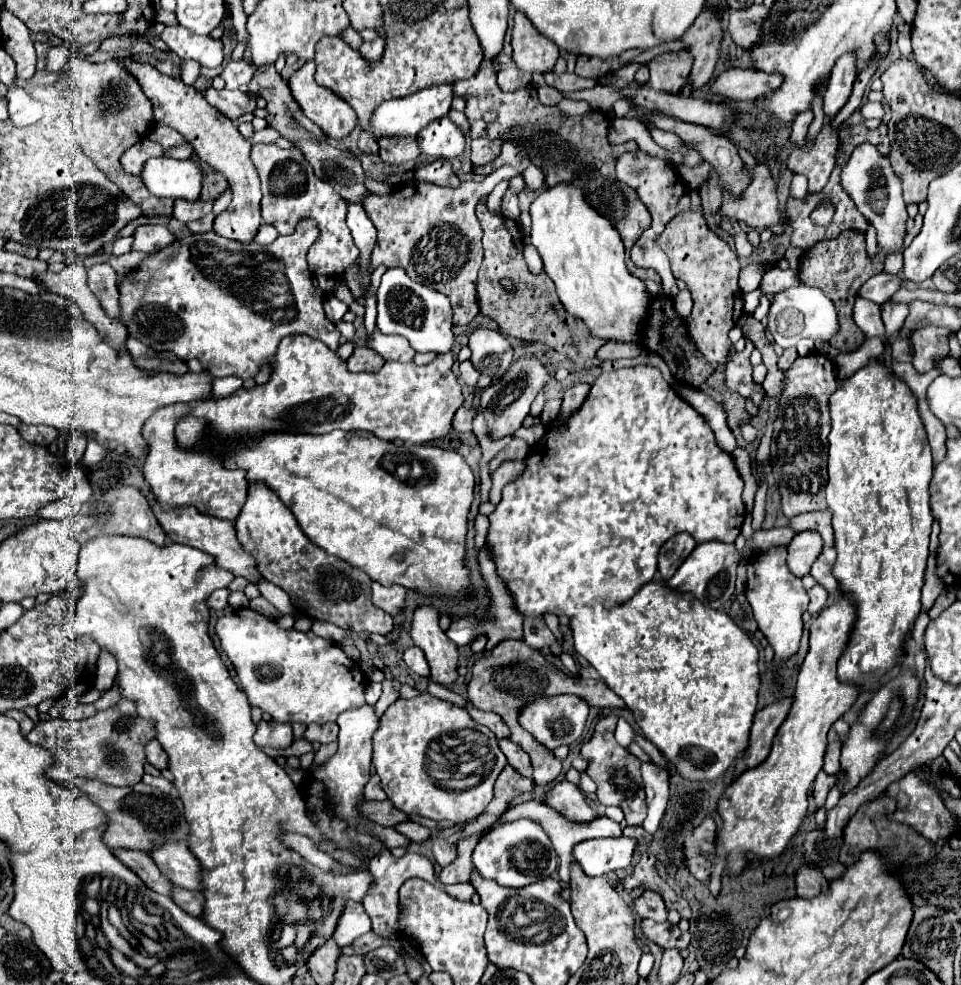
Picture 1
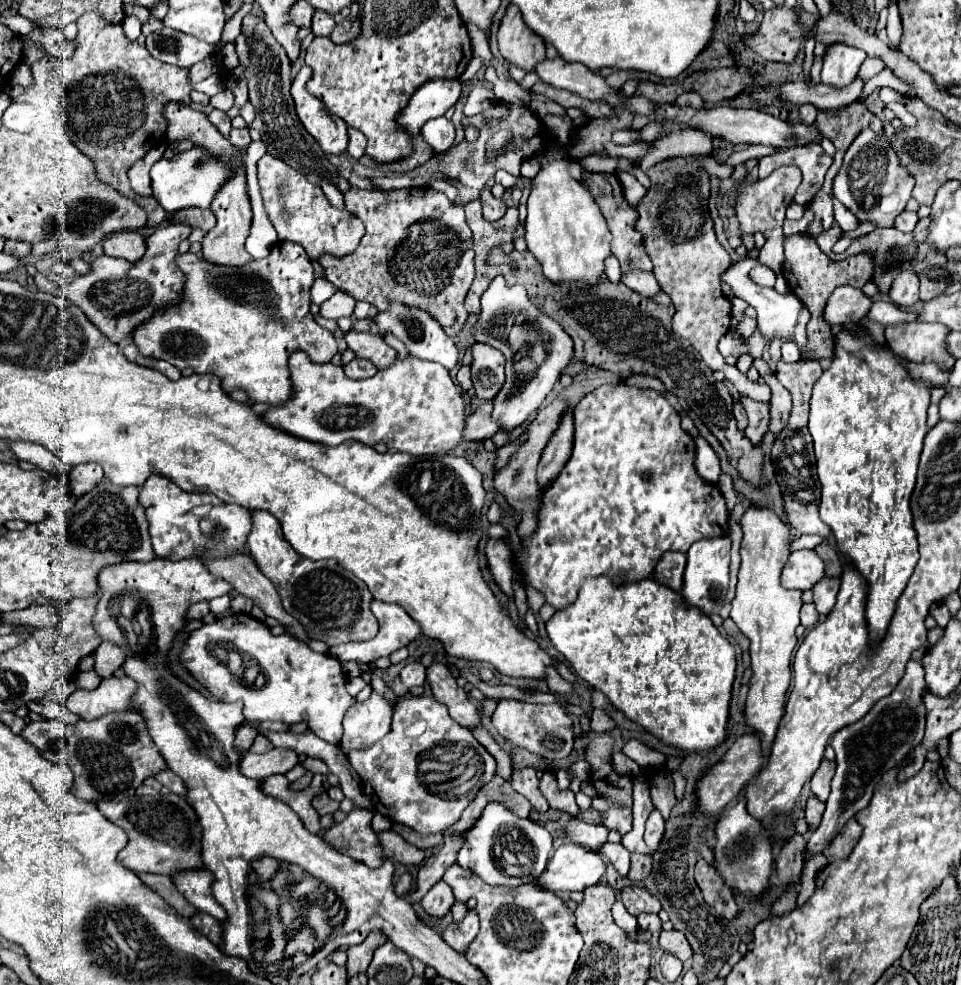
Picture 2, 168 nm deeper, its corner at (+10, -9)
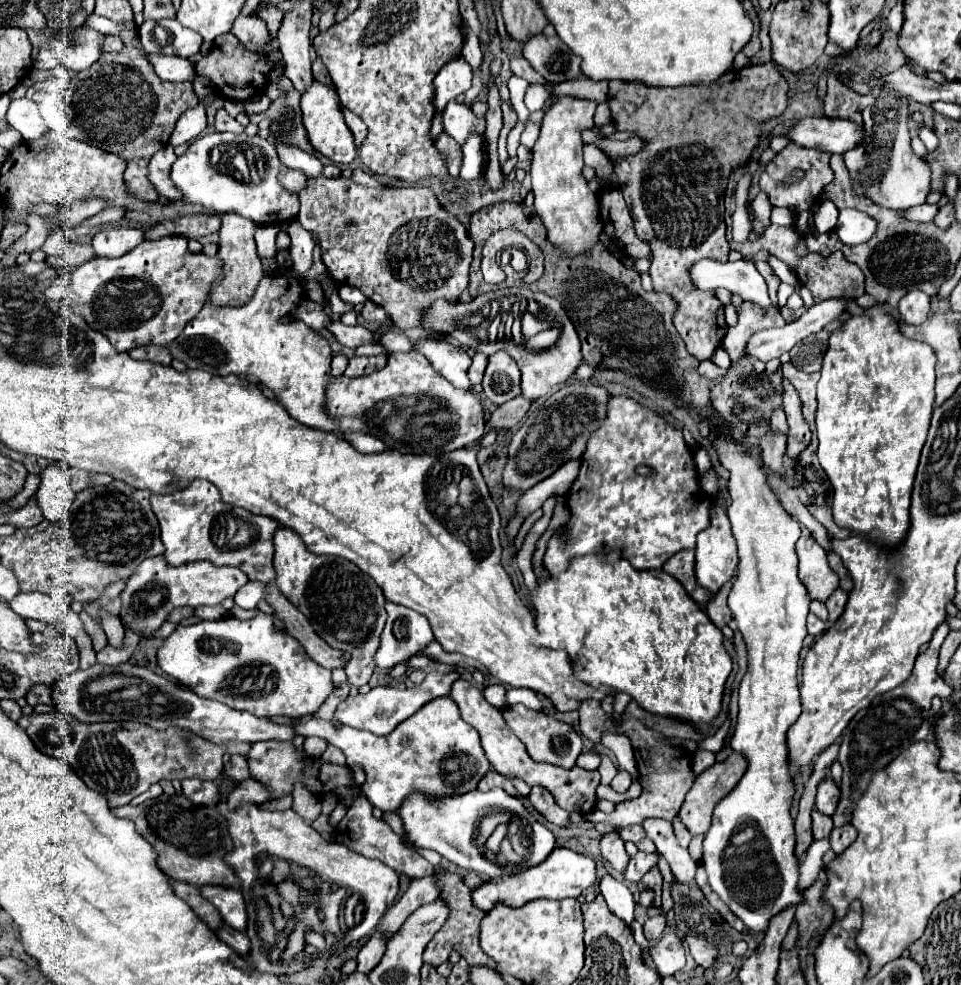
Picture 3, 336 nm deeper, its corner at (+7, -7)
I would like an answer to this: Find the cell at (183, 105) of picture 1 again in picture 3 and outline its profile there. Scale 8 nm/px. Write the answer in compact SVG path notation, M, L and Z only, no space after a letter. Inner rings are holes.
M233 212L223 214L221 220L223 220L223 226L219 230L221 240L219 240L217 256L223 260L225 278L213 286L209 302L213 306L243 306L253 298L255 288L265 274L263 264L261 264L257 250L255 250L255 238L253 238L255 224L249 222L247 218L241 218L239 214L233 214Z

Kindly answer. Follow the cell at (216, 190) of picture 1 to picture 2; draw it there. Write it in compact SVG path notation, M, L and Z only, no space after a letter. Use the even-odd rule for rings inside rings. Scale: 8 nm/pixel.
M180 210L178 214L172 216L172 222L184 222L190 224L192 228L202 228L204 232L208 232L210 228L214 228L216 224L216 216L212 210Z

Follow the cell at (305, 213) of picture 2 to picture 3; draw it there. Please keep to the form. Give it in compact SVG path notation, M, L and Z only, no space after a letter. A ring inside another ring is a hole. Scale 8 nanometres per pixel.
M285 168L281 172L281 184L287 188L287 190L295 190L299 192L301 188L305 188L305 174L301 170L291 170L291 168Z

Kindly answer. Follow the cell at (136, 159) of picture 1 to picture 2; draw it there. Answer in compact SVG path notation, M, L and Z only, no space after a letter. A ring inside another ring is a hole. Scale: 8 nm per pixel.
M160 144L158 148L152 148L144 158L140 158L138 162L134 162L128 170L128 180L130 180L130 186L136 194L140 196L150 196L150 176L148 176L148 170L154 162L158 162L162 158L166 150L166 144Z

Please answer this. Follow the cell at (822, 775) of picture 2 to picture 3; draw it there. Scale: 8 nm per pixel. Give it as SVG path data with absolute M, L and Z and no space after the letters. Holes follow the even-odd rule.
M827 778L827 782L821 782L821 786L817 790L815 808L825 816L833 816L837 804L839 804L839 788L835 786L835 782L831 778Z

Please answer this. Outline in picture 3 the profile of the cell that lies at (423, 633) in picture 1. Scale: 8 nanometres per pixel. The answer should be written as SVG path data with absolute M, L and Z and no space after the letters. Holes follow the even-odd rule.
M457 680L453 684L453 690L451 690L449 696L457 702L463 720L479 732L483 752L485 752L485 756L487 756L487 760L489 760L489 764L495 772L499 772L507 778L521 778L529 786L547 788L553 794L555 802L567 812L589 814L589 812L595 810L595 804L597 804L595 792L597 792L597 786L599 786L599 772L597 770L589 772L589 770L583 770L579 766L573 766L573 770L561 770L559 766L533 762L529 758L529 754L525 754L525 746L521 746L521 740L505 724L501 710L487 704L485 698L483 698L483 692L479 688L475 688L473 684L469 684L465 680Z

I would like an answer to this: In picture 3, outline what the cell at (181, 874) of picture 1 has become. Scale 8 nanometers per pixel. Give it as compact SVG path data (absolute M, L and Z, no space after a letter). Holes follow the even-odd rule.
M207 886L201 888L203 898L207 898L215 908L219 908L223 920L239 932L245 932L247 928L247 908L243 894L233 888L223 888L223 886Z

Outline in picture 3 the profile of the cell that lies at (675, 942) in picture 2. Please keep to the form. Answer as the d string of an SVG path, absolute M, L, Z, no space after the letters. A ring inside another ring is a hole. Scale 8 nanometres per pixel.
M687 936L687 944L691 950L691 956L695 958L695 962L703 968L713 968L717 958L719 958L719 950L717 946L709 944L705 938L699 936Z

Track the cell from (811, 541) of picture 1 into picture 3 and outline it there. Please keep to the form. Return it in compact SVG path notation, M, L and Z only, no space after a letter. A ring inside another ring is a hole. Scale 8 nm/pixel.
M801 536L797 540L797 556L799 580L807 588L809 598L827 602L827 598L839 588L839 578L827 564L827 552L815 542L813 536Z

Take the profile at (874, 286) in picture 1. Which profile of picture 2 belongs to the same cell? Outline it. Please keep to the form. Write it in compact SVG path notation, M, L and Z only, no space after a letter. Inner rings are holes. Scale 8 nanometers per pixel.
M840 286L832 292L824 316L828 324L850 324L860 322L868 310L872 308L872 300L858 288Z

